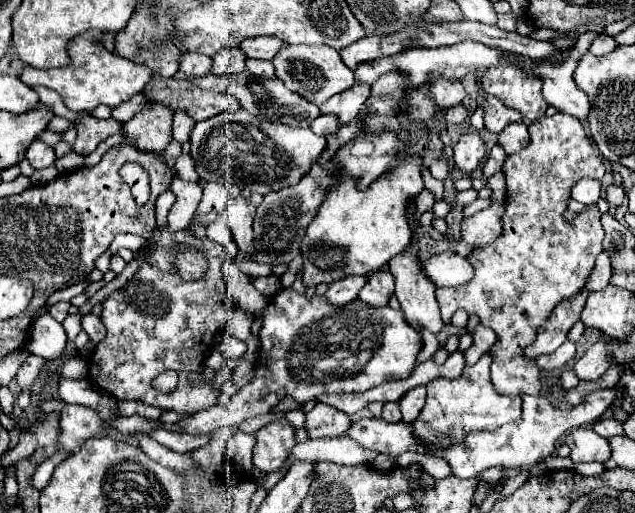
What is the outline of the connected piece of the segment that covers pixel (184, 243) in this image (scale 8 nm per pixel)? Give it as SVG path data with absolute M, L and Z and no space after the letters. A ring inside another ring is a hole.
M167 225L157 227L155 229L155 237L149 239L147 247L141 249L145 253L143 263L139 267L139 271L115 293L107 295L105 301L101 303L101 321L107 329L107 337L95 347L91 359L89 359L89 377L91 381L101 387L103 391L111 393L113 397L121 399L121 401L141 401L145 405L155 405L161 409L173 409L173 411L187 411L187 413L195 413L195 411L203 411L215 405L215 397L217 393L211 389L211 385L199 385L197 389L193 385L189 385L187 375L191 371L199 371L199 367L203 367L205 359L209 357L209 351L213 351L215 347L215 337L219 331L223 331L223 325L229 319L229 305L227 305L227 285L223 279L223 261L227 259L223 245L215 243L211 239L199 239L195 237L189 229L181 229L177 233L173 233ZM181 247L195 247L205 251L207 261L209 261L209 271L205 273L205 277L201 281L193 281L193 283L185 283L179 279L179 275L173 271L174 252ZM165 371L177 371L179 373L179 383L177 389L171 393L161 393L159 389L153 387L153 379Z

